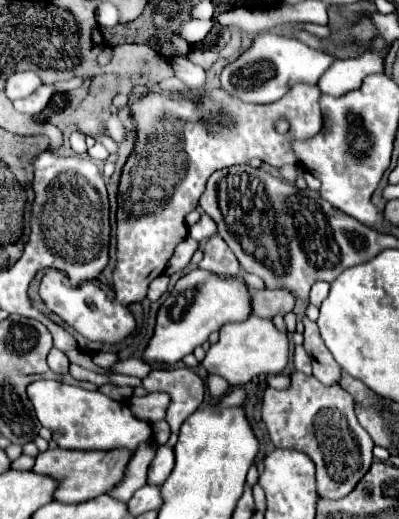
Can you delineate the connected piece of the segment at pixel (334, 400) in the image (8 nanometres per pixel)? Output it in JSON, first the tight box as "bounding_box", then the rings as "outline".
{"bounding_box":[262,372,376,500],"outline":[[[302,372],[292,374],[292,384],[286,390],[274,390],[268,388],[264,394],[264,406],[262,406],[262,420],[268,428],[270,440],[276,448],[292,448],[298,452],[304,452],[312,458],[316,464],[316,490],[320,498],[332,498],[340,500],[356,488],[360,478],[368,472],[372,464],[372,448],[376,446],[370,438],[370,434],[360,426],[354,414],[354,398],[344,392],[340,386],[324,386],[314,376],[306,376]]]}

